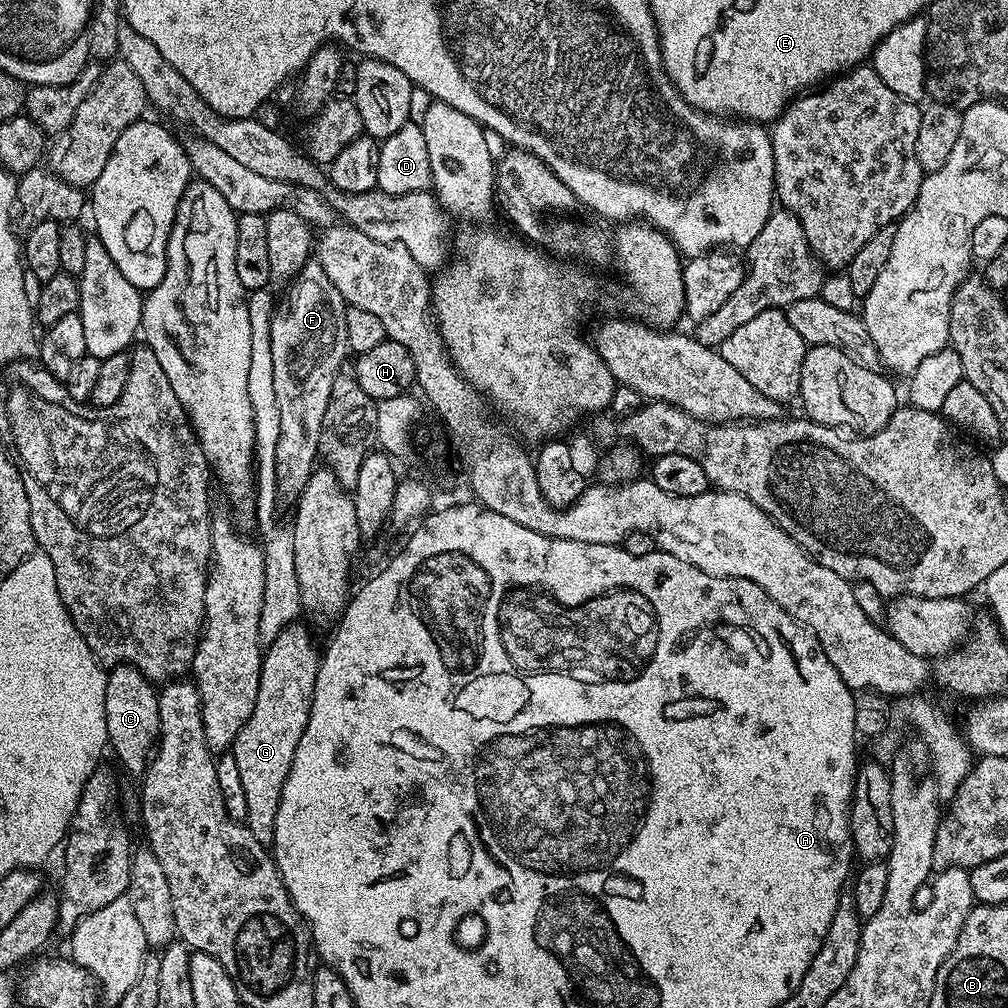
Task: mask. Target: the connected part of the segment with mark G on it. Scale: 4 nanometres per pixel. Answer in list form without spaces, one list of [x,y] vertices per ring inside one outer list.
[[[303,622],[286,626],[278,638],[272,640],[263,651],[260,661],[258,698],[254,698],[254,710],[246,718],[246,726],[238,730],[230,755],[238,762],[238,774],[246,793],[246,826],[254,838],[265,846],[274,838],[274,818],[278,818],[278,802],[282,798],[282,786],[290,774],[294,762],[294,750],[302,739],[302,730],[310,718],[310,706],[314,698],[314,682],[322,652],[316,649],[316,640]]]

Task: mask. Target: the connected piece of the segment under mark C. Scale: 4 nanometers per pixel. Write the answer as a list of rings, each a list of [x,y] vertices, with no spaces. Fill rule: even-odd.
[[[117,664],[108,672],[106,678],[106,734],[110,752],[113,752],[130,771],[136,772],[136,774],[143,773],[144,769],[148,767],[148,761],[152,759],[152,753],[160,735],[159,701],[160,697],[153,681],[147,680],[134,666]]]

